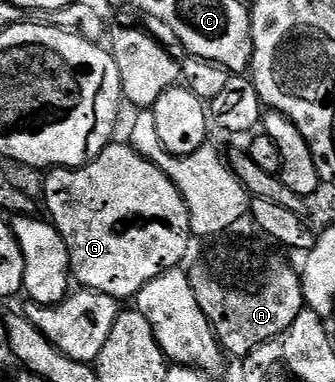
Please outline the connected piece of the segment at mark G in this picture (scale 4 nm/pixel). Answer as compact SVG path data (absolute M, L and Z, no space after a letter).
M112 142L91 163L81 168L53 168L46 176L47 181L43 184L46 215L69 250L71 274L76 285L126 302L138 296L153 278L184 263L187 247L193 243L187 203L173 181L156 164L140 156L130 143Z

